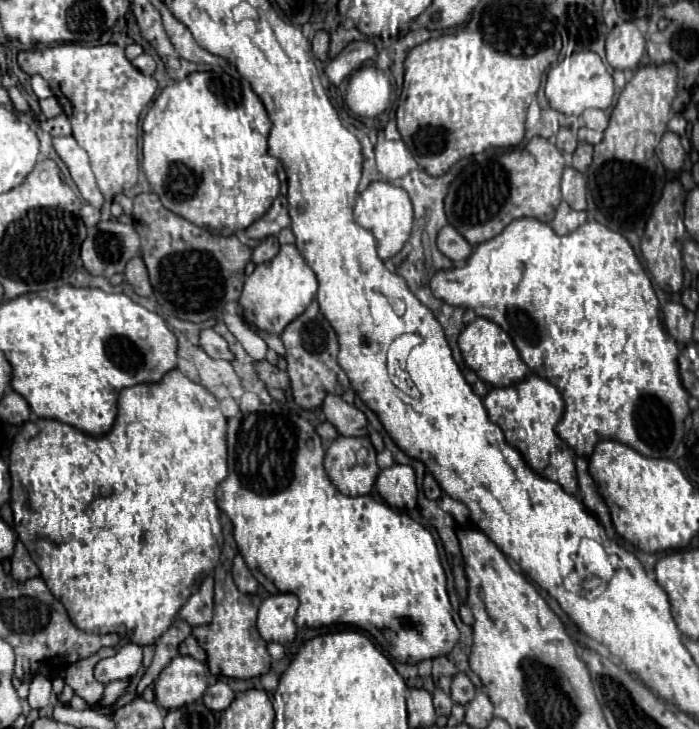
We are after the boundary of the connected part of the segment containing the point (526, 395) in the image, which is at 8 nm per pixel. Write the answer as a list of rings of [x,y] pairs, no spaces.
[[[530,374],[518,384],[506,388],[492,388],[484,398],[484,406],[488,410],[490,420],[502,428],[506,442],[522,454],[528,468],[552,482],[558,482],[568,494],[576,492],[578,480],[574,468],[574,454],[570,446],[564,440],[560,440],[554,432],[564,412],[564,402],[556,386],[552,386],[548,380],[536,374]]]

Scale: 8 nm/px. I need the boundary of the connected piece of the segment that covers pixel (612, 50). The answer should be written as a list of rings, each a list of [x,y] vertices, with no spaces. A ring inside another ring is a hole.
[[[634,22],[616,24],[606,38],[606,60],[614,70],[636,68],[646,50],[644,36]]]

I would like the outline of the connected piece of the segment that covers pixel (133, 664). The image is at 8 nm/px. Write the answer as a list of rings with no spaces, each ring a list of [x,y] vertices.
[[[128,642],[118,648],[116,656],[104,658],[94,668],[94,678],[102,684],[134,676],[142,666],[142,646]]]

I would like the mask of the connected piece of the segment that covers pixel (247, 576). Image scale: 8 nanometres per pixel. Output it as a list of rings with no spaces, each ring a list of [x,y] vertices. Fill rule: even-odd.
[[[240,556],[234,558],[232,576],[234,576],[234,582],[236,582],[236,586],[238,586],[240,592],[244,592],[244,594],[256,594],[258,584],[256,584],[256,580],[252,578],[250,570],[246,568],[246,564],[244,564],[244,560],[242,560]]]

